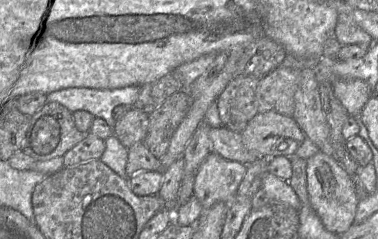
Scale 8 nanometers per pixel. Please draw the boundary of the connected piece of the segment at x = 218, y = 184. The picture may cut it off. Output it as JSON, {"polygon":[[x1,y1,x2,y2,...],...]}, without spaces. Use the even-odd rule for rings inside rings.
{"polygon":[[211,152,196,171,194,196,203,209,219,202,229,203,246,174,247,165]]}

